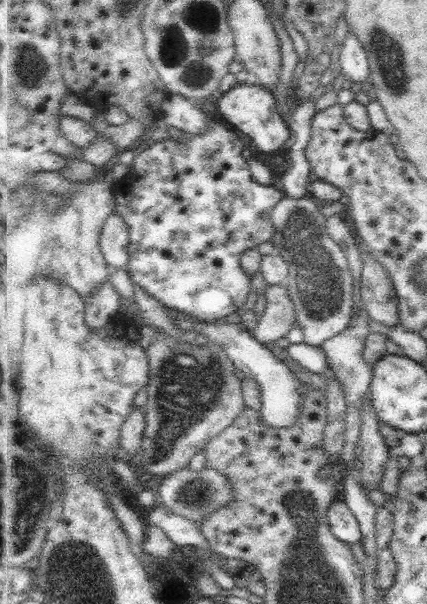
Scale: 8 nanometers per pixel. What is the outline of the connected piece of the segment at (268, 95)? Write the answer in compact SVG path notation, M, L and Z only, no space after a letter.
M236 84L216 102L215 107L227 122L236 126L242 134L251 137L252 142L264 153L276 152L286 142L293 142L294 132L285 119L286 115L282 108L278 105L276 94L265 85Z

